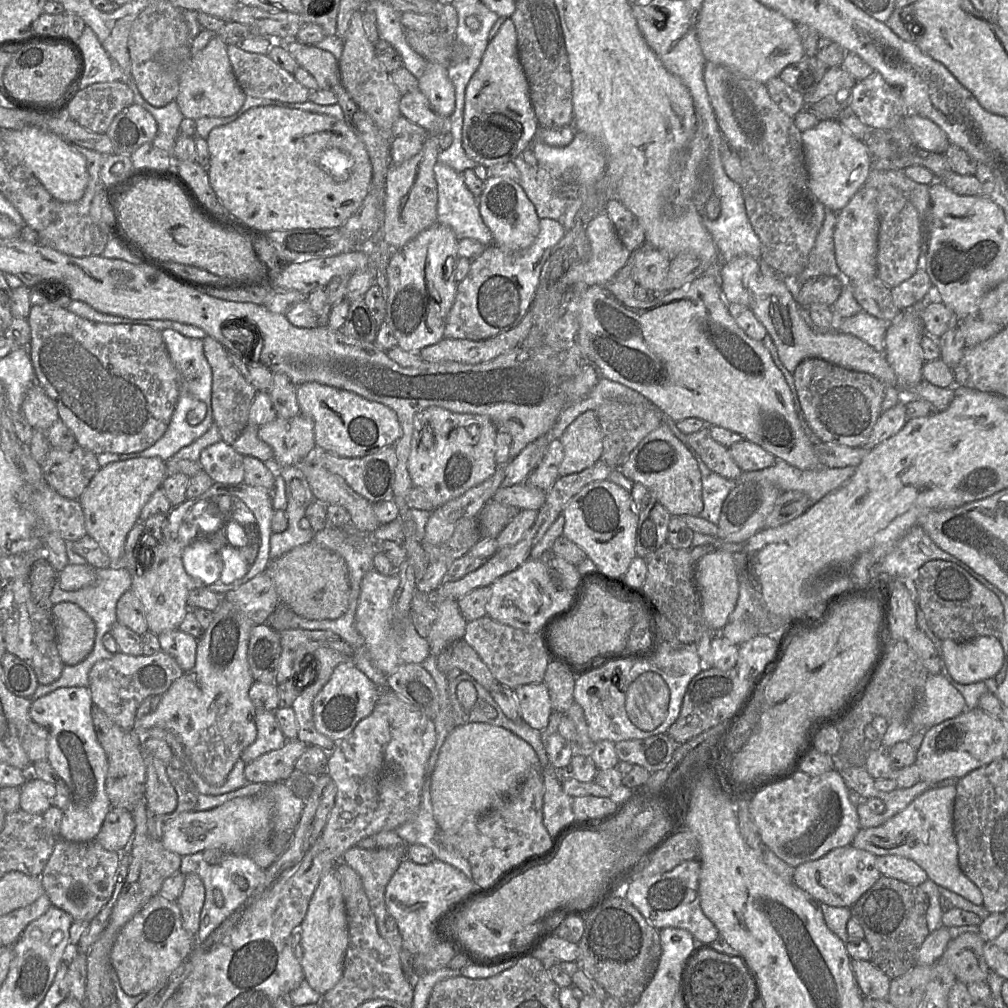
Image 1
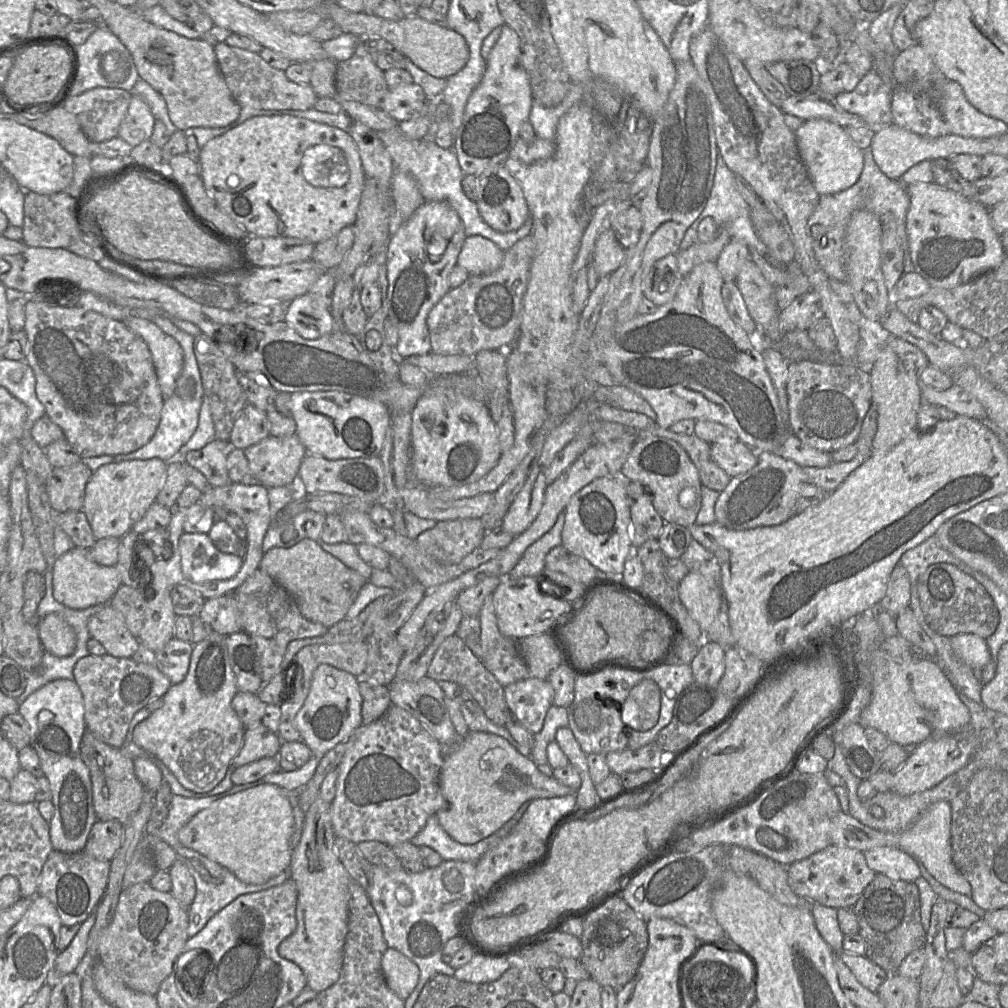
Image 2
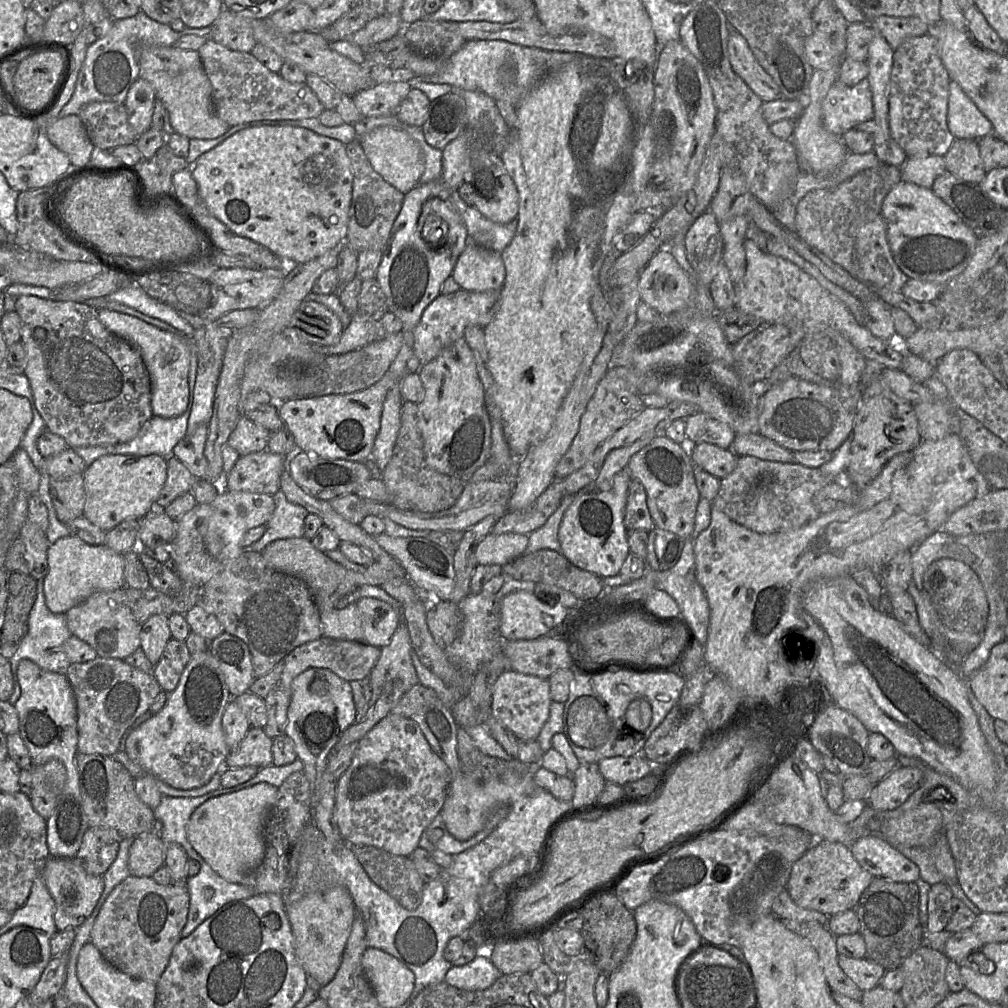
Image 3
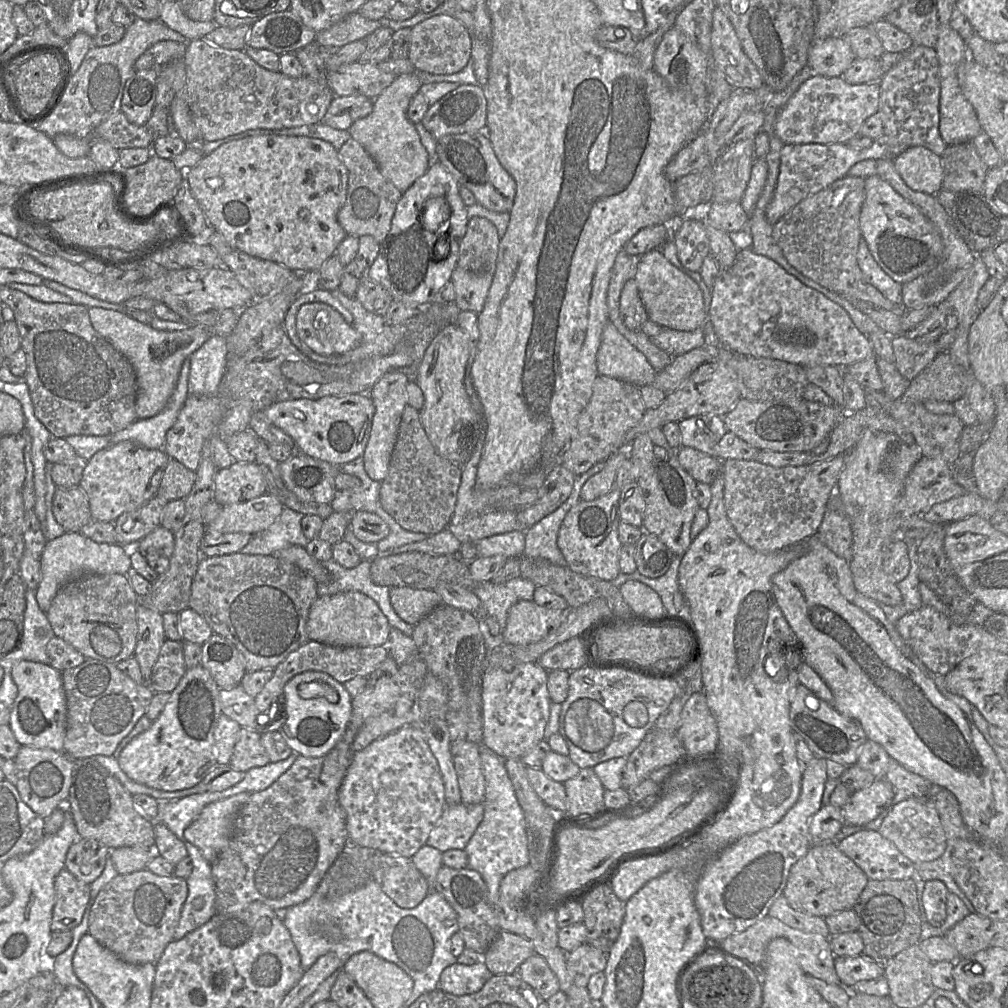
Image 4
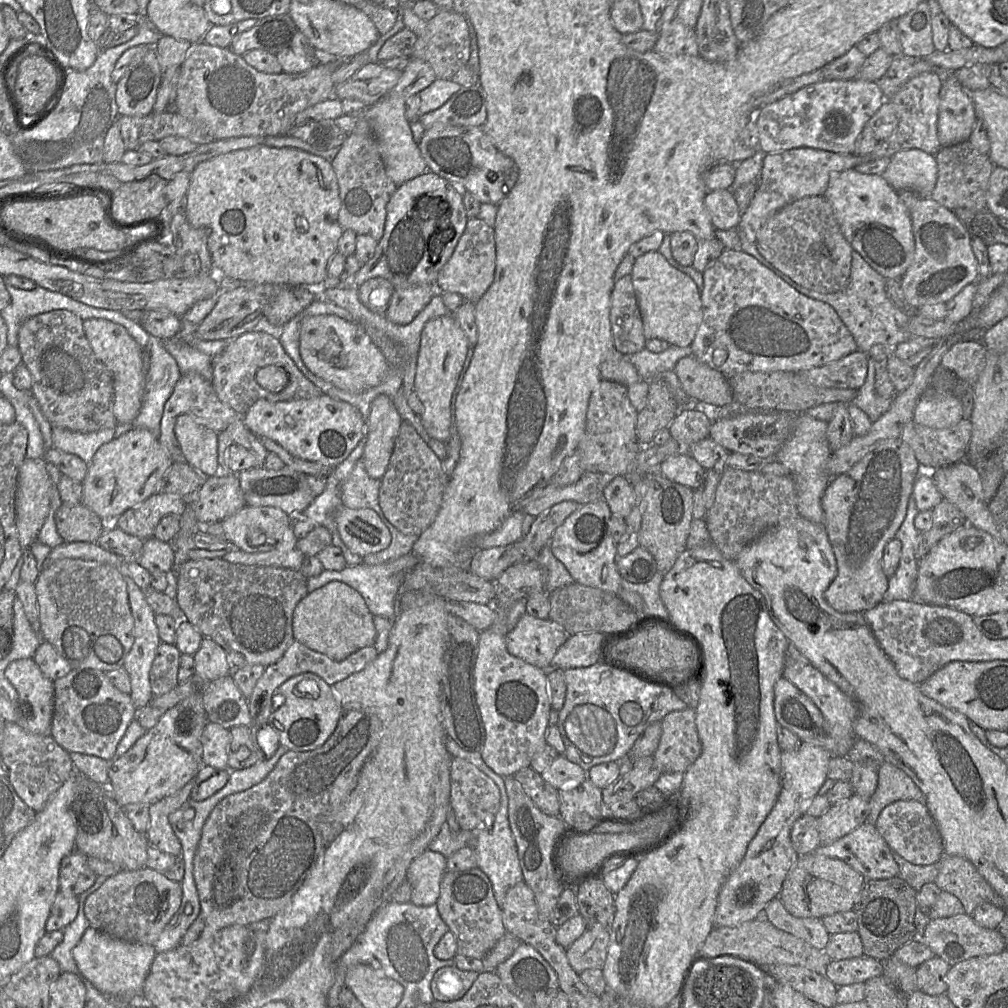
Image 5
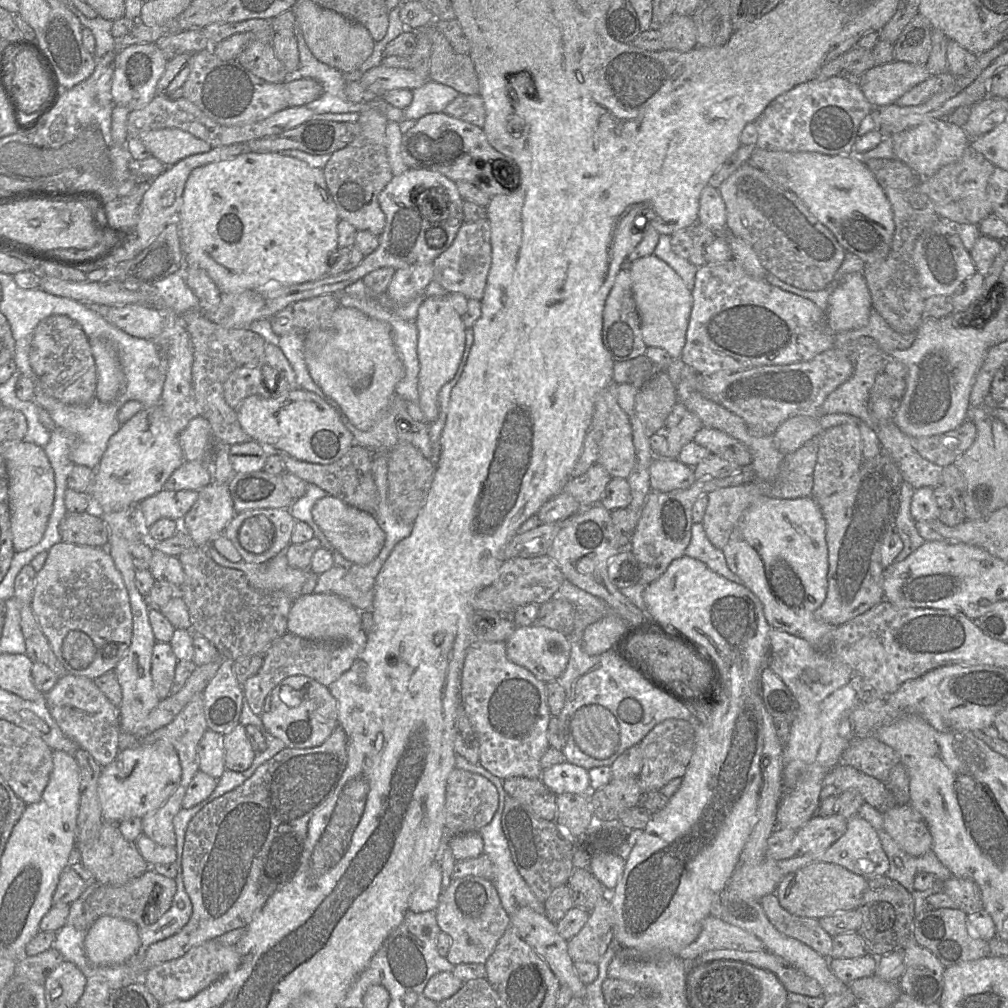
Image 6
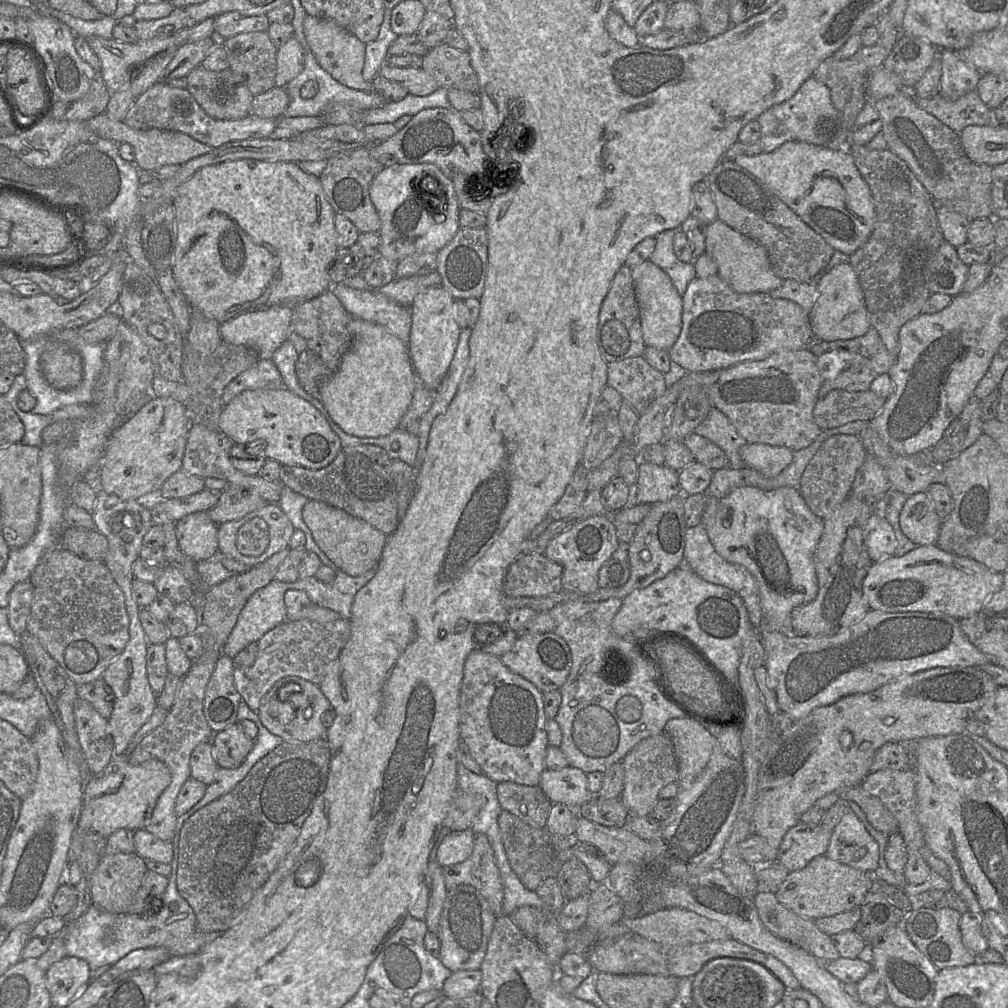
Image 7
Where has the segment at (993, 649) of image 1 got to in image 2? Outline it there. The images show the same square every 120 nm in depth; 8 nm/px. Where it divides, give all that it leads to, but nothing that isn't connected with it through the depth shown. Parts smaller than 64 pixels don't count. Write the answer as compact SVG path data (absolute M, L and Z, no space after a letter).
M957 634L950 638L955 655L972 669L982 669L991 660L986 639L976 634Z

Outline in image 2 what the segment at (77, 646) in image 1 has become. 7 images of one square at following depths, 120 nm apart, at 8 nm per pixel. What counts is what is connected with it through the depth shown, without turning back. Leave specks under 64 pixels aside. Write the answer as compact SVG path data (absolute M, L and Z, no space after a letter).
M58 613L45 616L38 624L38 631L45 651L52 655L68 657L75 652L75 631Z

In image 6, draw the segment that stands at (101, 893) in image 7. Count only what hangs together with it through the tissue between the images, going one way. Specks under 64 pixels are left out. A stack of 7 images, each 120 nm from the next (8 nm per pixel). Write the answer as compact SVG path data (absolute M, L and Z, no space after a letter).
M105 821L97 840L89 848L80 850L80 863L91 872L99 885L125 885L150 869L150 865L144 860L136 844L123 837L118 823Z

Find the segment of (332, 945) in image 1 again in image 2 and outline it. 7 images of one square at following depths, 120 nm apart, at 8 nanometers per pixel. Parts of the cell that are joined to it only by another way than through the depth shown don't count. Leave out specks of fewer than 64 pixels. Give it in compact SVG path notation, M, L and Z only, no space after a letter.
M318 796L304 813L303 831L292 853L289 878L297 887L297 927L279 946L279 954L296 963L304 972L307 985L319 993L340 977L348 926L350 886L353 881L339 860L335 848L330 803Z

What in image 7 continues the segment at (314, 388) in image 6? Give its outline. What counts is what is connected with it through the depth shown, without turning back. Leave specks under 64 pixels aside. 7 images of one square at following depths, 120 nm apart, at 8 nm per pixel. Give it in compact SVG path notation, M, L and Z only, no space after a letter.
M290 340L284 341L273 353L272 361L279 370L285 387L310 402L315 408L322 412L327 412L321 401L313 398L301 387L295 372L295 364L297 360L297 352Z

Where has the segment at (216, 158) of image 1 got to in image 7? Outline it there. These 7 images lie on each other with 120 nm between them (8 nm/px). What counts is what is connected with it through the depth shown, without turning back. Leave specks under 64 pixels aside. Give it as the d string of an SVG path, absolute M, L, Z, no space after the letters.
M239 159L205 166L179 187L173 205L177 222L177 243L171 268L172 274L191 308L200 311L205 317L221 324L243 313L278 305L297 305L330 290L332 282L329 267L338 249L334 224L336 213L325 197L320 177L304 172L298 164L284 161Z

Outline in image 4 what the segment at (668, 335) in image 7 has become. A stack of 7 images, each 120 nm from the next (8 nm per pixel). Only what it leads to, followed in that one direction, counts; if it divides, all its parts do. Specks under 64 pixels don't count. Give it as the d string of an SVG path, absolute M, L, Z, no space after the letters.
M659 248L640 256L634 280L637 282L648 319L658 325L679 331L693 331L703 327L708 319L699 285L687 273L667 260Z

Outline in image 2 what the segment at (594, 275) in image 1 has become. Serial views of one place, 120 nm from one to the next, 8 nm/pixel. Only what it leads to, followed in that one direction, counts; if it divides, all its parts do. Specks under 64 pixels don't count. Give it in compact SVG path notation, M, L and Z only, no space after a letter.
M612 229L603 232L595 246L594 267L600 277L610 276L623 263L626 250L617 241Z

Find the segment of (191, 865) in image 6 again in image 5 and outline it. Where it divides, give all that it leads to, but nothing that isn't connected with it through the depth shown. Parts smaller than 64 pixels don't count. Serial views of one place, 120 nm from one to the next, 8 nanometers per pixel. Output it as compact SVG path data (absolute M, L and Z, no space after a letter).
M343 710L334 732L322 746L307 752L287 751L261 782L226 796L213 808L202 828L193 860L200 912L180 945L193 944L231 925L247 926L271 919L288 904L313 869L322 849L324 826L330 825L343 808L361 767L379 744L382 728L375 714Z

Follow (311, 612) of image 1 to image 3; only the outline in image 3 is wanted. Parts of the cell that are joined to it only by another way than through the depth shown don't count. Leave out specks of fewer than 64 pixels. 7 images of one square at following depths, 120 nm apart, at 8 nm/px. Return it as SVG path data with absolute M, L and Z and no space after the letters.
M306 537L276 540L270 543L261 554L269 566L280 572L298 577L303 580L310 589L313 600L320 613L336 608L336 603L340 598L351 593L360 586L382 586L385 582L394 578L393 573L377 561L374 561L372 564L367 566L362 572L346 569L341 564L330 559L324 552L316 549L312 545L311 540L307 539Z

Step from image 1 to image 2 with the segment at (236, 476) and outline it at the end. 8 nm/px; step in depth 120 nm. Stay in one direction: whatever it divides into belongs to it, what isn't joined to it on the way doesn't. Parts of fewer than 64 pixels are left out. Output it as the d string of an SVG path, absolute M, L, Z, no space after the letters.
M214 439L203 448L189 451L183 457L178 458L182 458L182 461L199 470L213 487L220 487L231 483L227 470L227 451L229 448L229 442Z

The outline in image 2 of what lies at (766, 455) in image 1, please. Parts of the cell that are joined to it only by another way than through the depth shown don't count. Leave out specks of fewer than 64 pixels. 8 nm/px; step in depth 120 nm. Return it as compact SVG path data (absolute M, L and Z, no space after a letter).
M711 443L711 457L731 478L751 470L758 462L758 455L744 443Z

